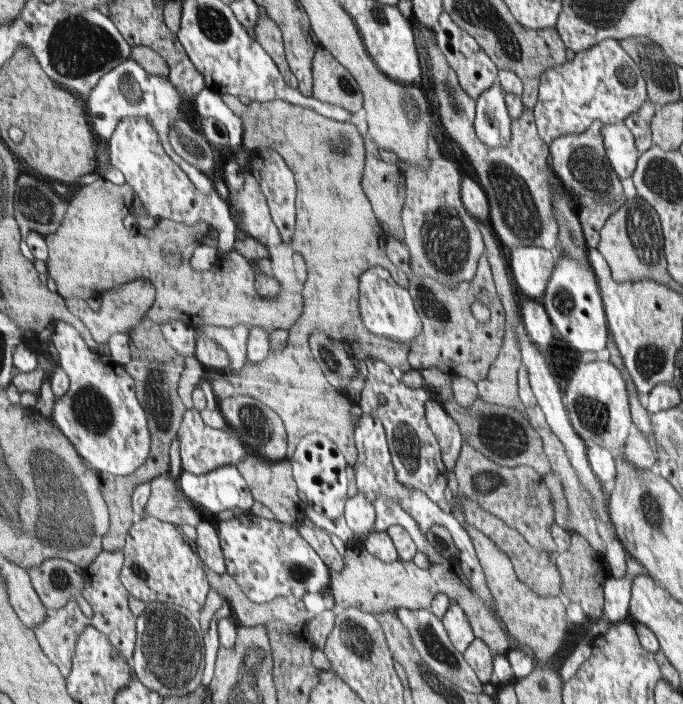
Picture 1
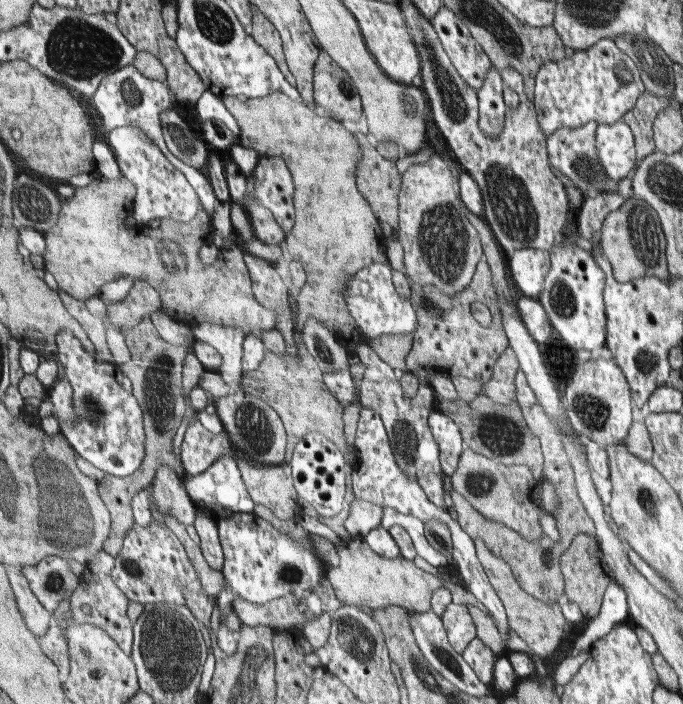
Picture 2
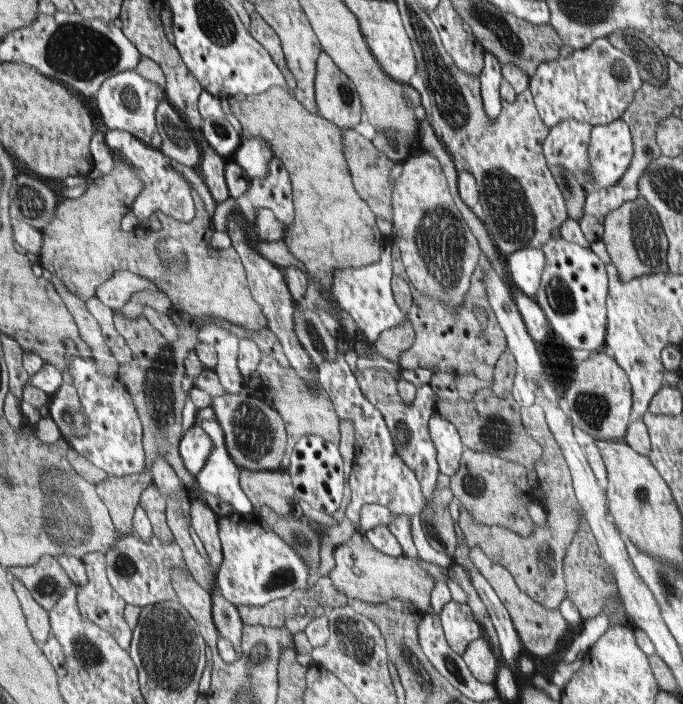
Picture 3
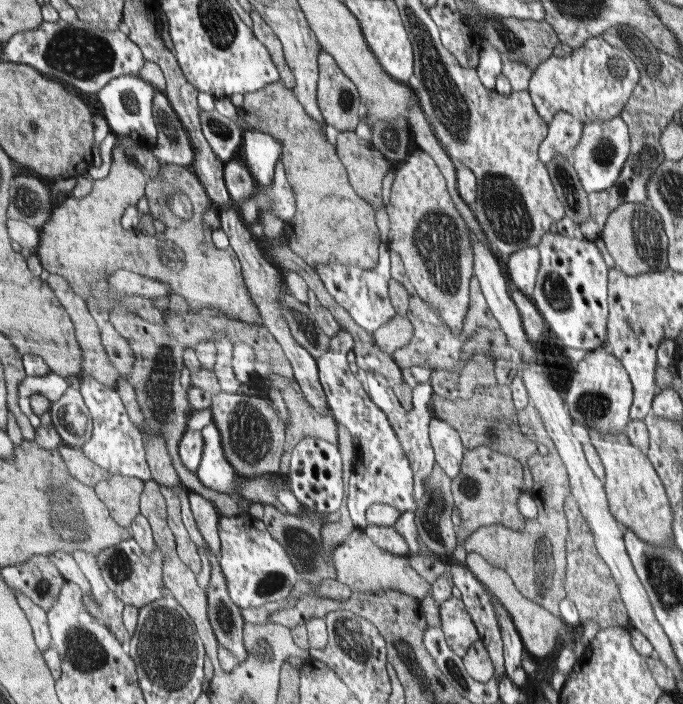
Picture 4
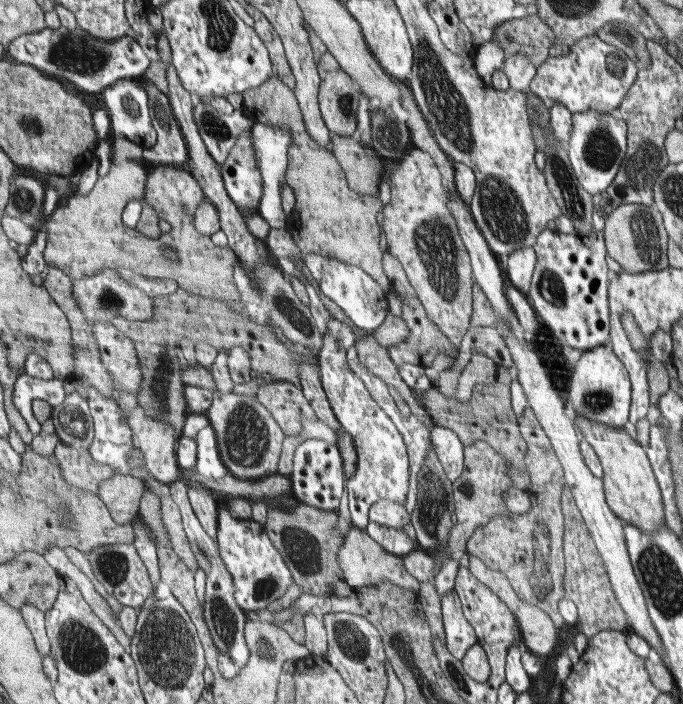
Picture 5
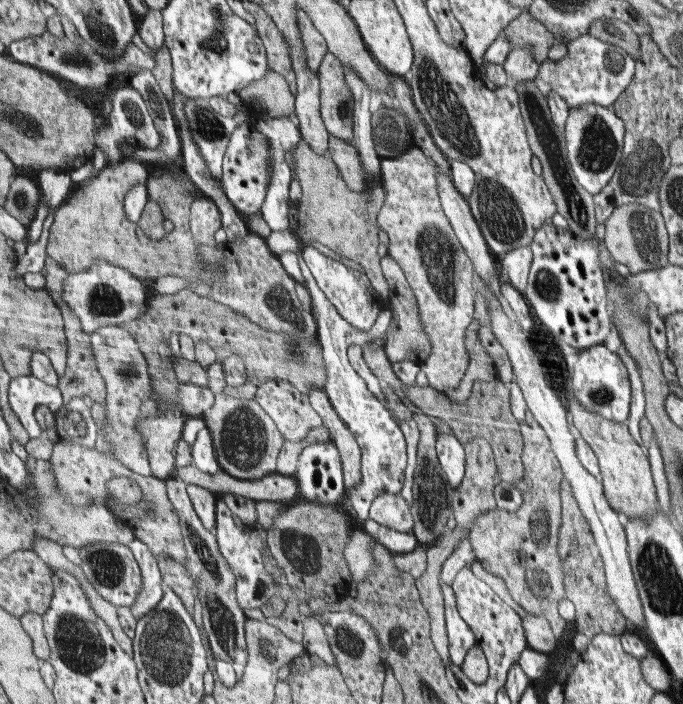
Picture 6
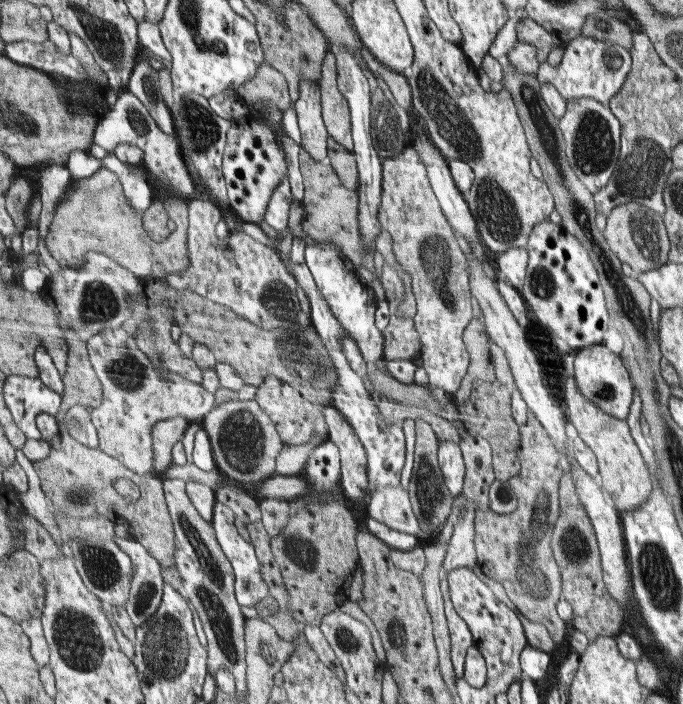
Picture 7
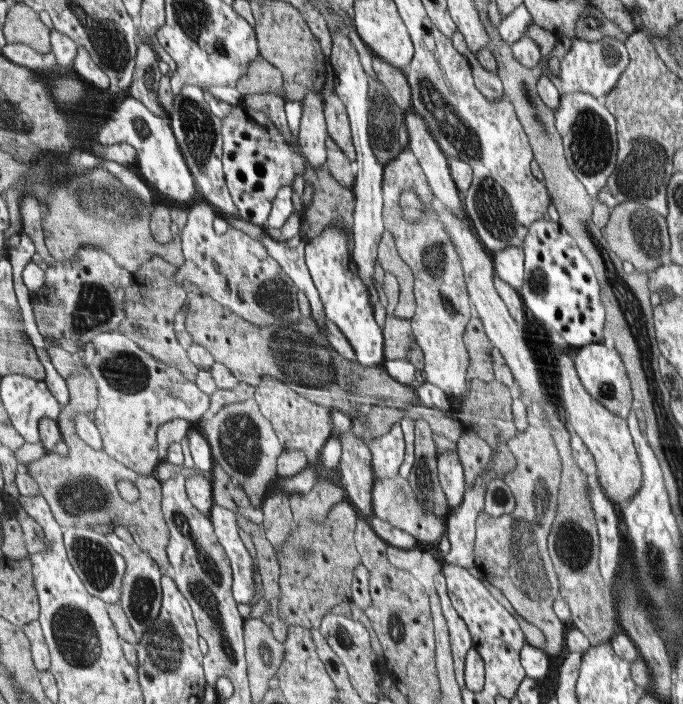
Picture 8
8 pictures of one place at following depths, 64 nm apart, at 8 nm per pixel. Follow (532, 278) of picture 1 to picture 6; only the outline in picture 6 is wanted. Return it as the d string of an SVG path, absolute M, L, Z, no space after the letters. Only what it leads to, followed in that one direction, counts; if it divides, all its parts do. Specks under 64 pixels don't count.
M529 246L510 250L498 258L499 275L506 277L506 283L510 282L512 287L522 292L526 289L532 261L533 252Z

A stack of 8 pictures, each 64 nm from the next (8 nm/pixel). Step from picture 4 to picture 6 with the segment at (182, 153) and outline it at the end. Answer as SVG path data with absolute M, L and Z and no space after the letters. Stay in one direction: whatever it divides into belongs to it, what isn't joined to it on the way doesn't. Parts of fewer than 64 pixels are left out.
M144 69L136 75L129 76L128 83L141 92L153 117L153 124L161 135L160 147L137 148L134 152L136 160L157 162L157 160L164 161L167 158L169 161L178 158L182 153L183 144L180 137L180 125L173 115L172 104L161 91L156 76Z

